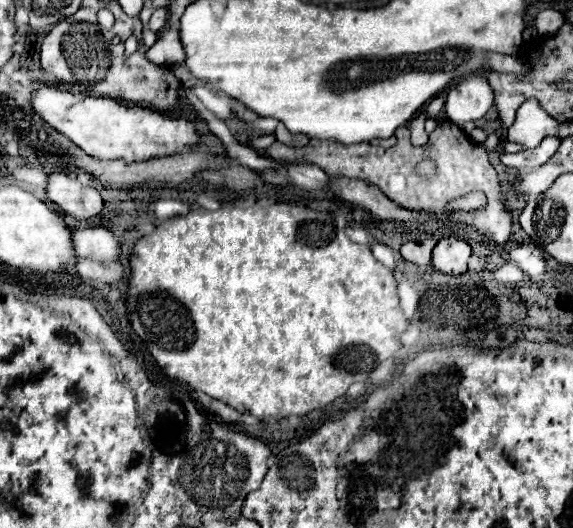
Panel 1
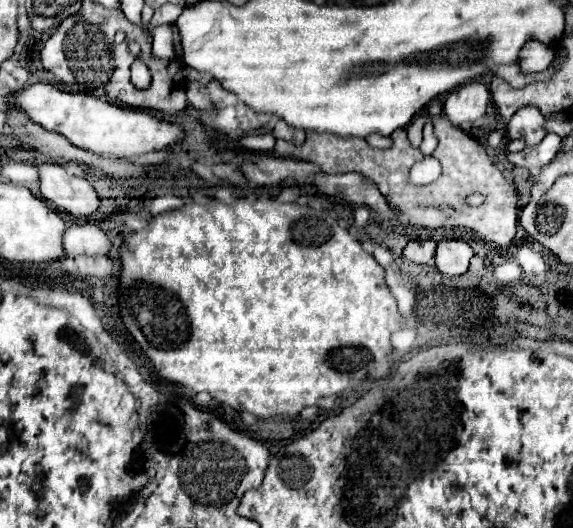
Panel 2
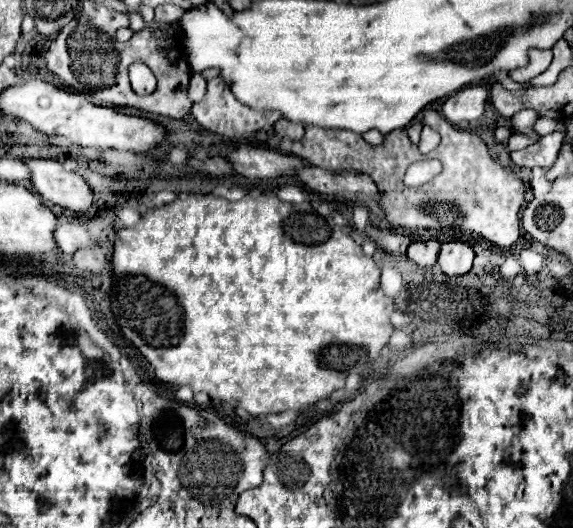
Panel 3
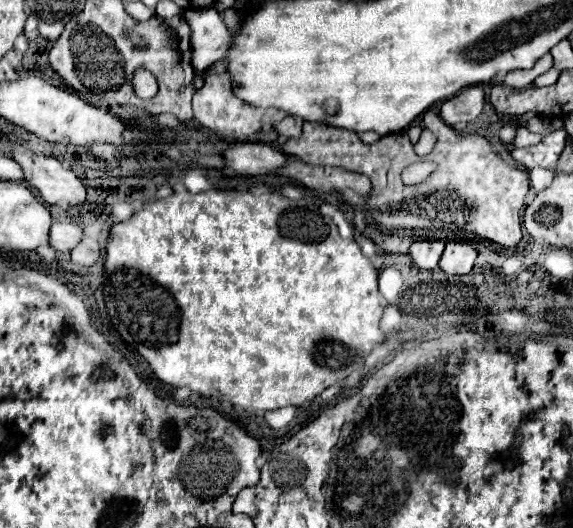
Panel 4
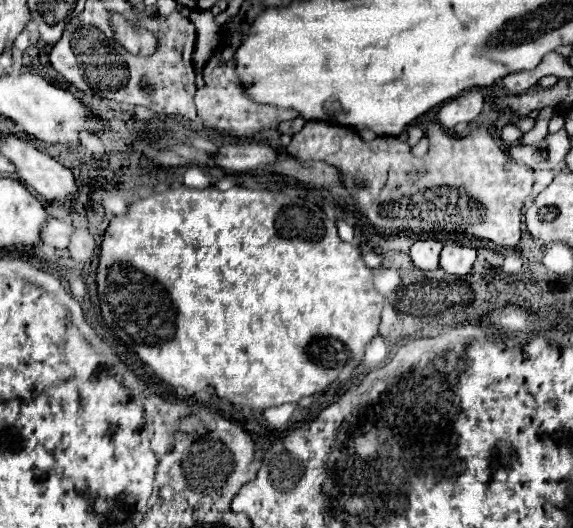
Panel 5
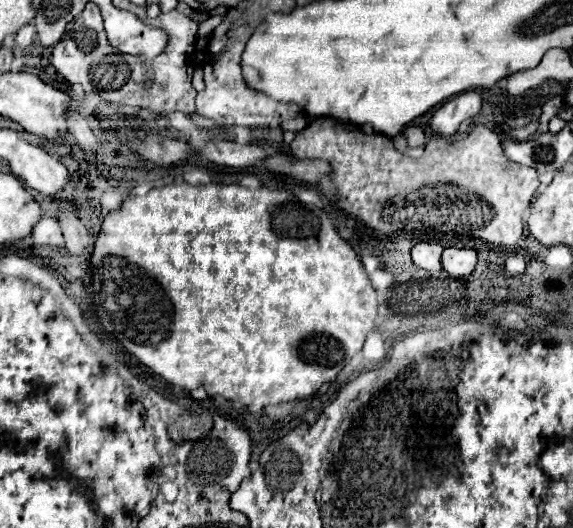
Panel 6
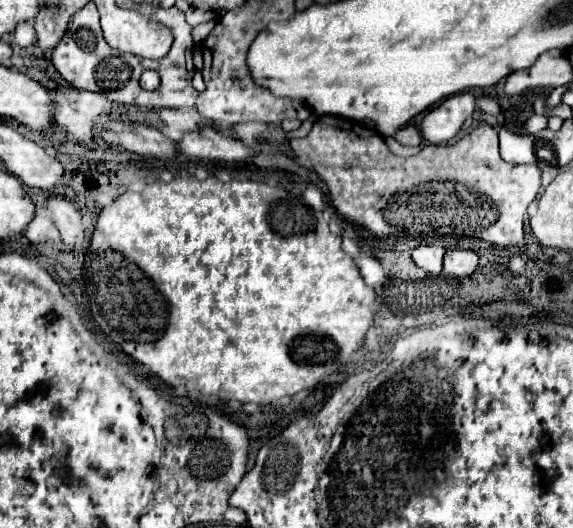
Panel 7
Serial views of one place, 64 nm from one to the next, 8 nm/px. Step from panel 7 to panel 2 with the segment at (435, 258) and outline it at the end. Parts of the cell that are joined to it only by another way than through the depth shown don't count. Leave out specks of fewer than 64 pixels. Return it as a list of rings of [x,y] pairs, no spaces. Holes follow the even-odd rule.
[[[428,240],[428,242],[408,242],[404,246],[404,258],[408,258],[410,262],[416,262],[416,264],[432,264],[434,260],[434,252],[436,252],[436,242]]]

